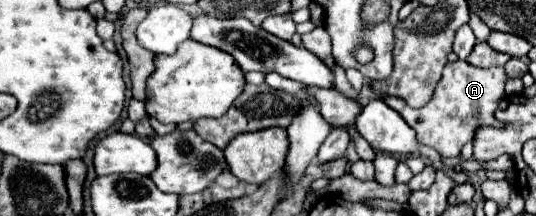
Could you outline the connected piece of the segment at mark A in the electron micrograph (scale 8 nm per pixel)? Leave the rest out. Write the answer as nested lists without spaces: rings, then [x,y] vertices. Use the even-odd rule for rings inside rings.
[[[456,60],[444,66],[436,92],[424,108],[410,108],[402,98],[396,98],[396,96],[384,96],[384,100],[398,114],[402,114],[406,122],[410,122],[410,128],[416,132],[416,138],[420,144],[434,148],[442,158],[454,158],[454,156],[460,156],[462,146],[472,140],[476,128],[496,126],[494,110],[504,98],[506,80],[508,76],[502,66],[484,70],[484,68],[474,68],[464,60]]]

